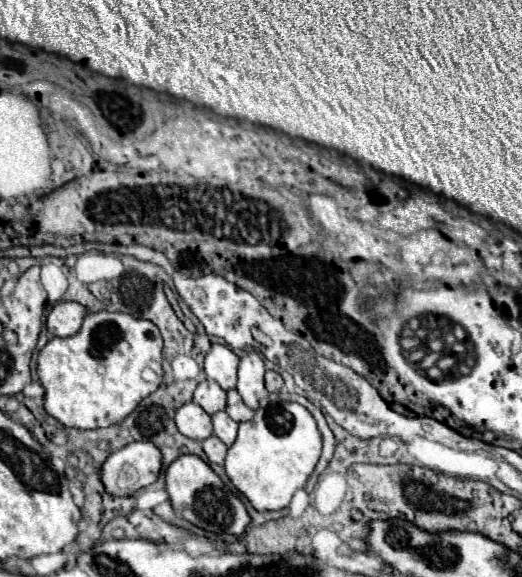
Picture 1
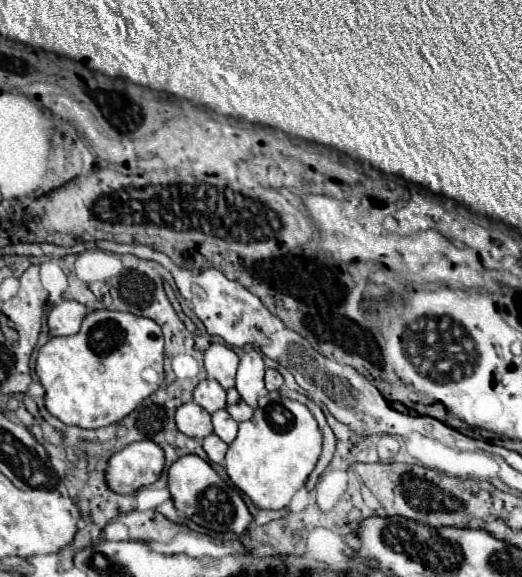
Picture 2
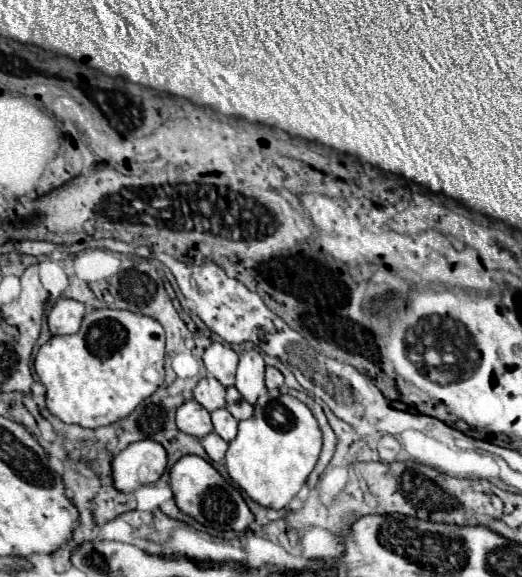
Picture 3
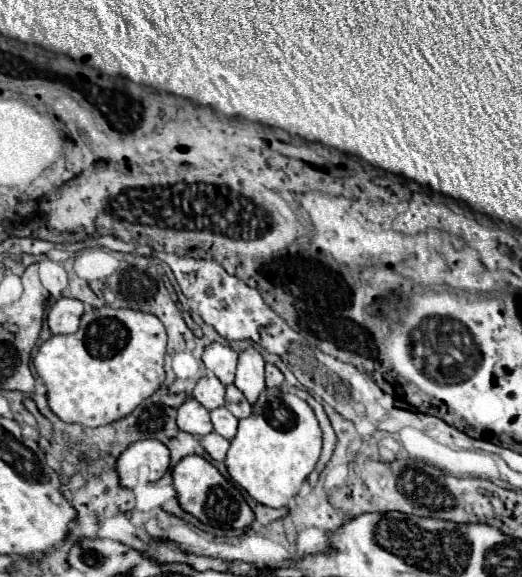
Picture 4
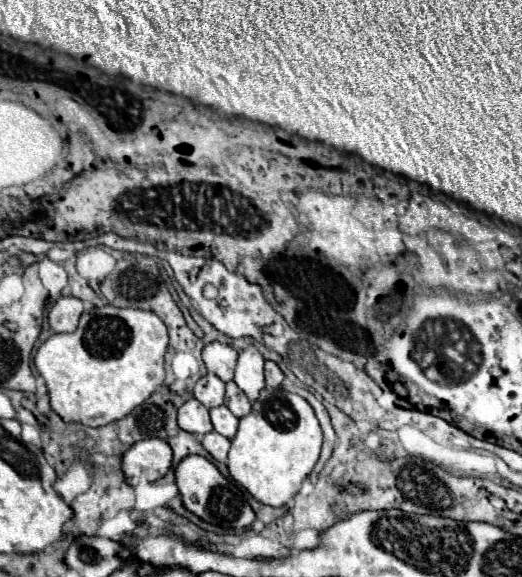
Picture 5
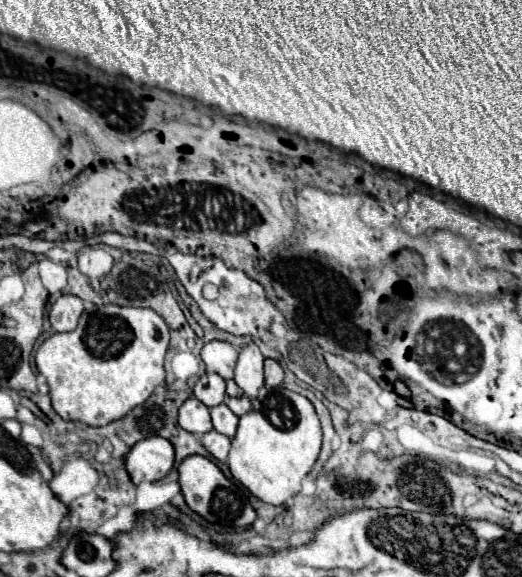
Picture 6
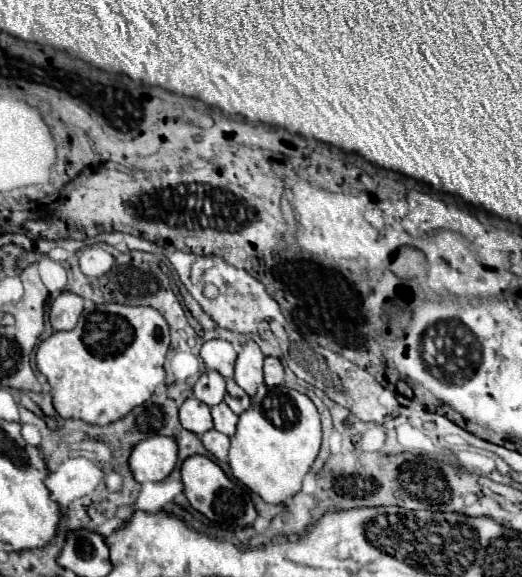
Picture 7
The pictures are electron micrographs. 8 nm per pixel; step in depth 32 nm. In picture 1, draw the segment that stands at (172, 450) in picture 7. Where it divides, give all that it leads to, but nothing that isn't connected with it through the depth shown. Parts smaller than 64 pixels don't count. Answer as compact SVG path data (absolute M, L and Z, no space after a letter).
M132 442L116 452L112 452L106 462L100 468L100 478L104 484L104 490L112 496L132 496L136 490L150 486L156 482L158 472L162 466L162 454L152 442Z

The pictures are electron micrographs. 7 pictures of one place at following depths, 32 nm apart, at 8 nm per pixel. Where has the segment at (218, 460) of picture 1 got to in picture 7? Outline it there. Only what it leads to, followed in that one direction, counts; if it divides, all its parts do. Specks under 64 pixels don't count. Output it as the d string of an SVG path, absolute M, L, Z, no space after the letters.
M208 430L206 434L200 436L200 440L212 456L216 456L218 460L226 460L230 450L230 438L226 434L220 434L218 430Z

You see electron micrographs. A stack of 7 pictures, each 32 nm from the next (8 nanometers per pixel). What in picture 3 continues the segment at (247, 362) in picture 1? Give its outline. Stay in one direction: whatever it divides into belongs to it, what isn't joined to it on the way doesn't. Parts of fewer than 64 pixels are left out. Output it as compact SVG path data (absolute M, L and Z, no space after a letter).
M248 350L240 356L238 372L236 372L236 388L248 400L248 404L256 404L258 396L266 392L264 386L264 360L258 350Z

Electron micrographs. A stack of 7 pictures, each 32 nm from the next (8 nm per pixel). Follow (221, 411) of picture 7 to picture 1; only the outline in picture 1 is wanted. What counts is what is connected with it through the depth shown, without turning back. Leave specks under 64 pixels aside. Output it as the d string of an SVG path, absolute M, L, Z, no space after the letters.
M216 412L212 416L212 424L214 424L214 436L218 436L226 446L232 446L238 434L238 424L226 412Z

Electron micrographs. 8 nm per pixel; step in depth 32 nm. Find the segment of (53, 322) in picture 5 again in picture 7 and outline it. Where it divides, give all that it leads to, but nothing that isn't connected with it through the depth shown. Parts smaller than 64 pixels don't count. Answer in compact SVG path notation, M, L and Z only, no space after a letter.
M62 292L50 308L50 324L54 330L72 330L84 310L84 300L72 292Z

